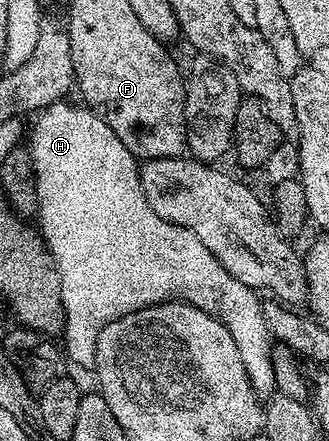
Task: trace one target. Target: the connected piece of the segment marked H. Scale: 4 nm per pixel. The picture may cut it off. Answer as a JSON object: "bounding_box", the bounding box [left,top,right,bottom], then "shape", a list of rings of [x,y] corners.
{"bounding_box":[30,101,277,397],"shape":[[[61,101],[45,107],[35,116],[30,142],[40,202],[38,230],[52,252],[62,285],[62,347],[67,358],[71,362],[73,359],[80,367],[87,363],[89,366],[90,361],[96,358],[98,333],[102,333],[110,321],[118,321],[130,313],[173,299],[192,303],[226,325],[230,337],[234,337],[234,345],[238,345],[242,365],[246,365],[250,385],[257,395],[271,397],[277,394],[272,364],[274,340],[268,331],[268,322],[264,320],[261,296],[226,273],[218,257],[214,257],[190,229],[171,224],[150,209],[140,184],[136,156],[122,145],[122,141],[118,141],[118,133],[114,133],[100,115],[87,106],[79,106],[75,107],[72,101]]]}

